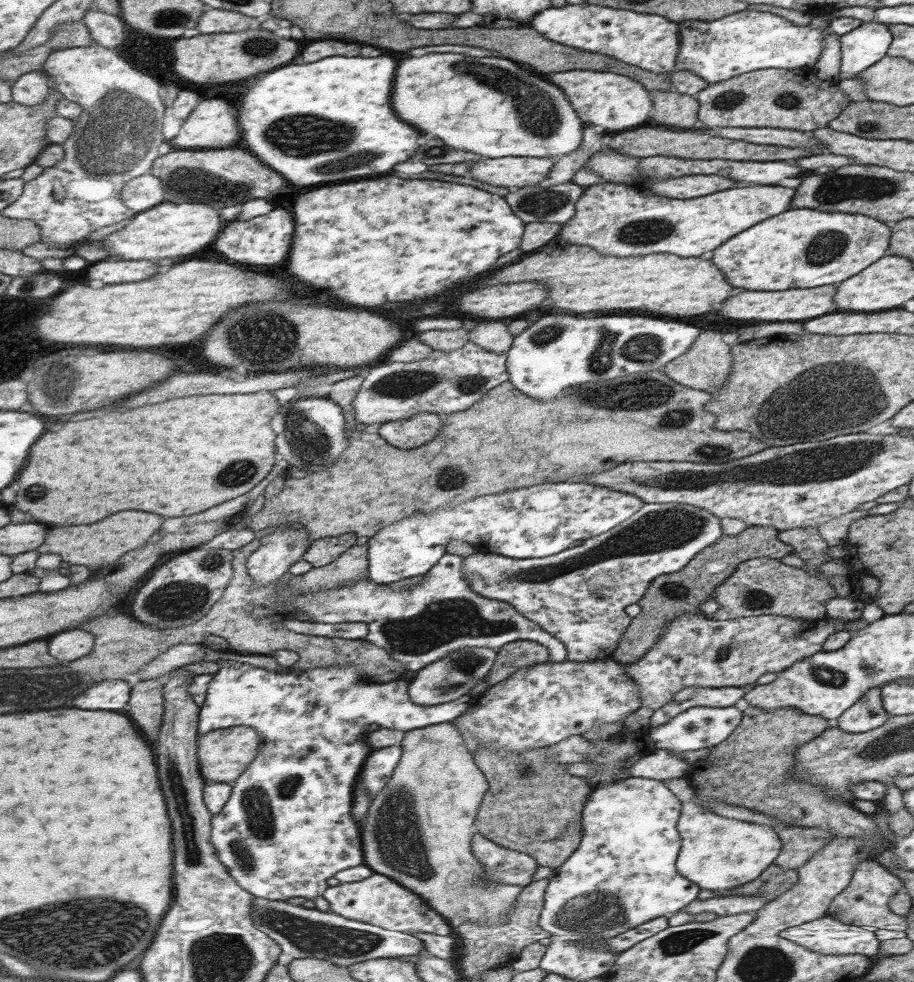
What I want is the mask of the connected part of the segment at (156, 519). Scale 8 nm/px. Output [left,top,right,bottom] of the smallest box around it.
[41,510,164,567]

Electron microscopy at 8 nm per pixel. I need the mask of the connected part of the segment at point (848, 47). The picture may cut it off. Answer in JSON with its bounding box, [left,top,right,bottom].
[839,23,894,79]

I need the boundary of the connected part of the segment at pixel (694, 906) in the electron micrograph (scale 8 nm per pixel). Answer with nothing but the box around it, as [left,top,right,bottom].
[680,896,767,916]

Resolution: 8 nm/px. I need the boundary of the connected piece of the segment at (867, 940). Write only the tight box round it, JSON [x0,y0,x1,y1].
[780,914,879,957]

